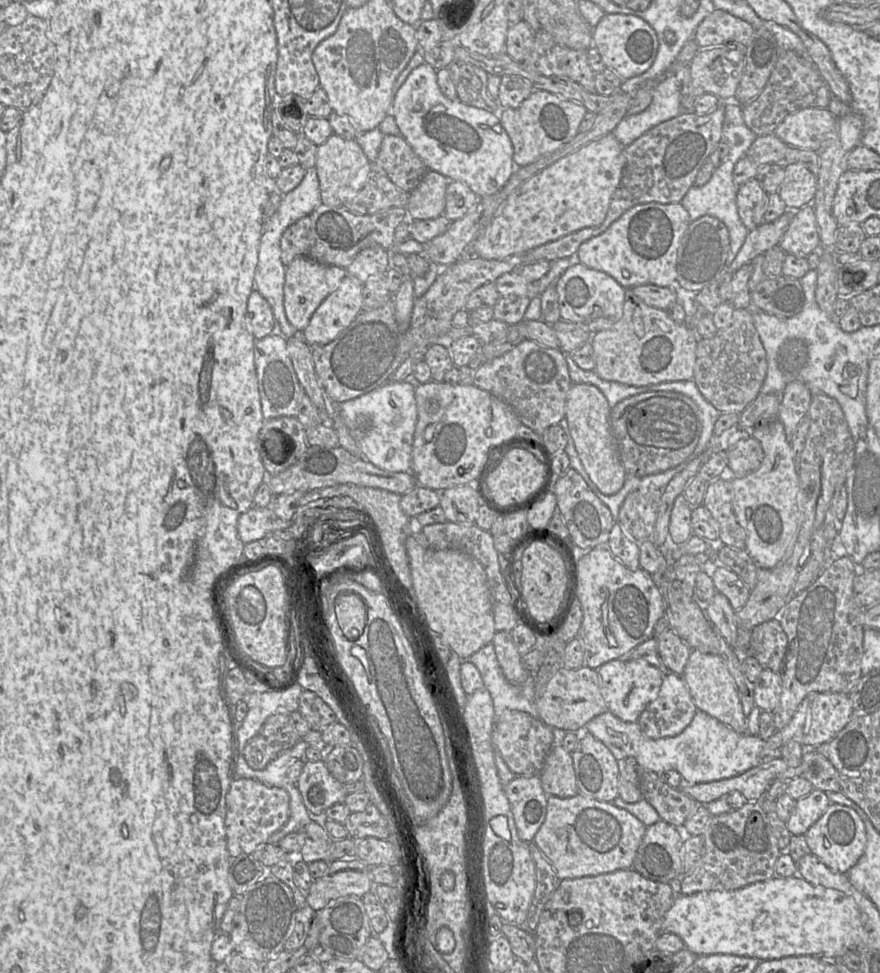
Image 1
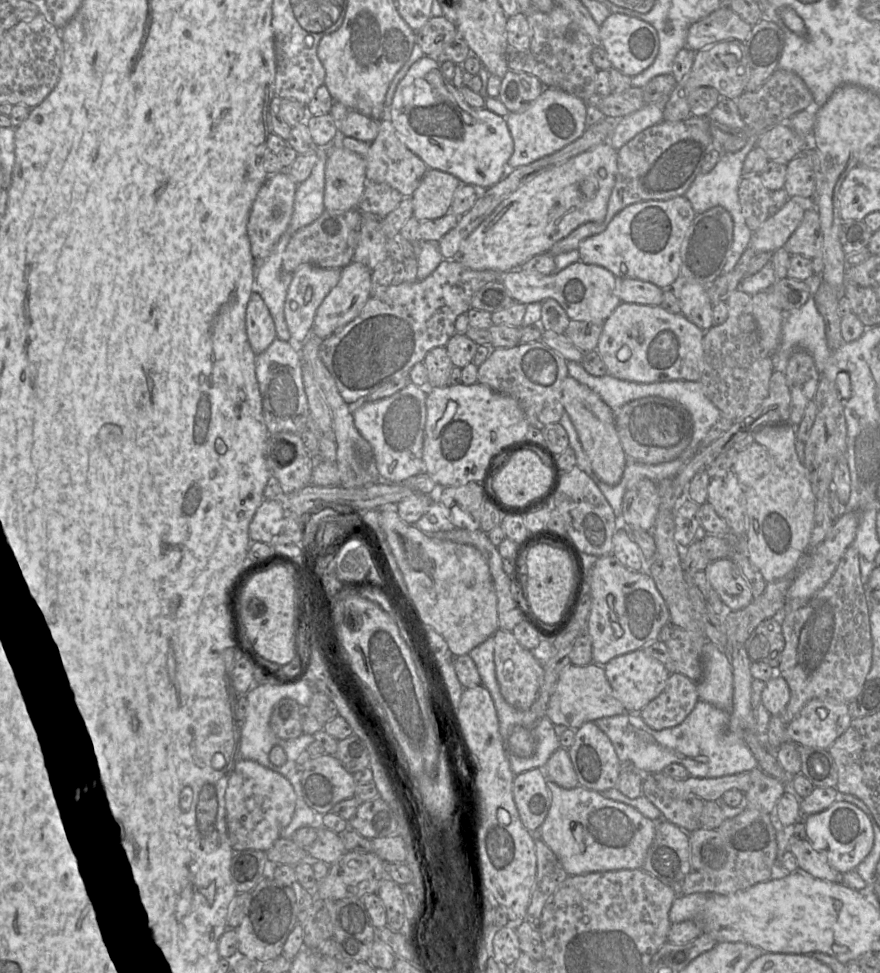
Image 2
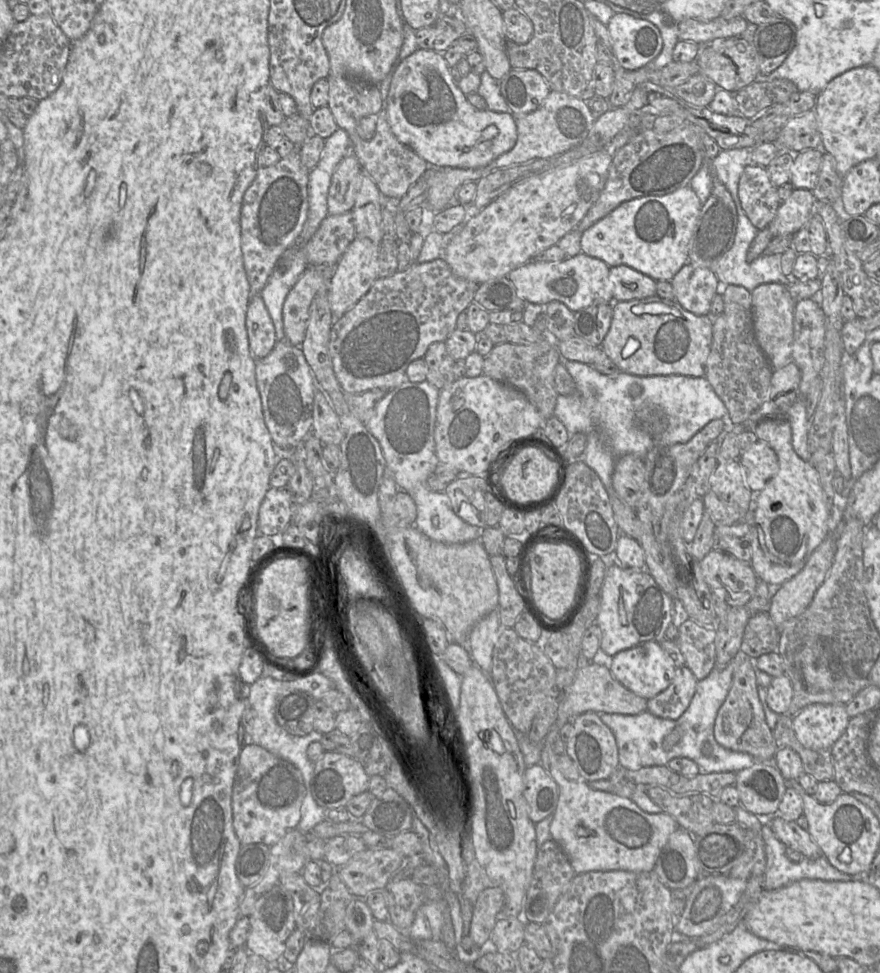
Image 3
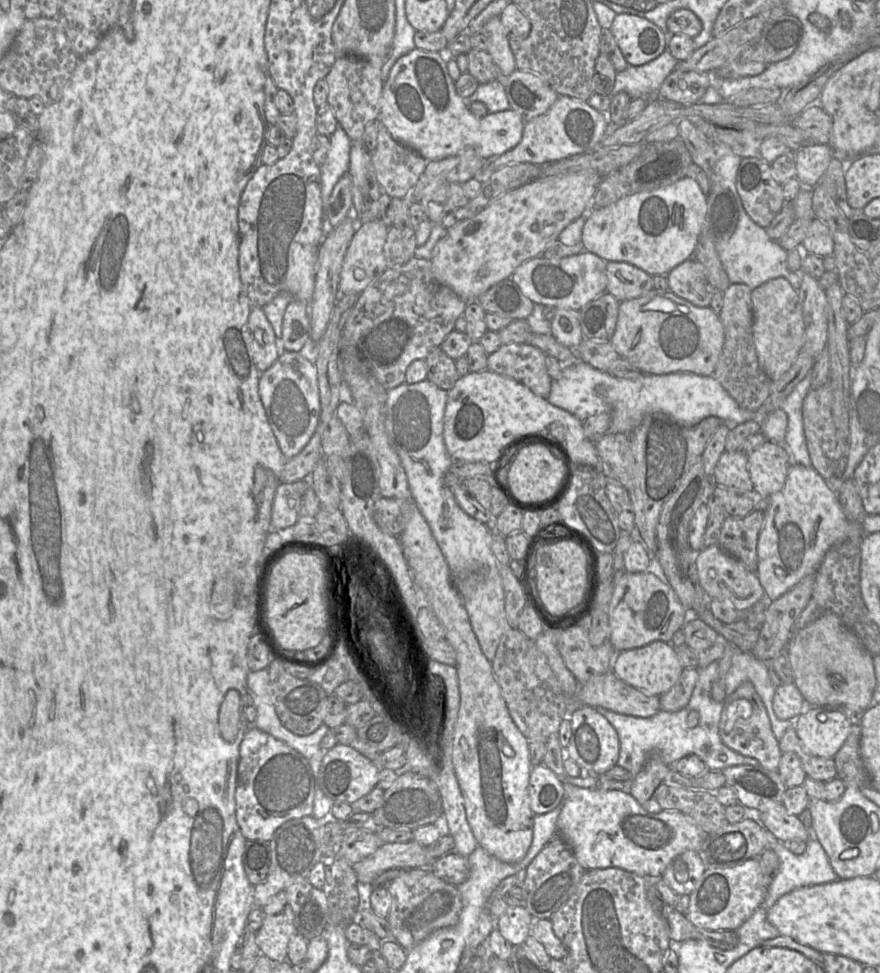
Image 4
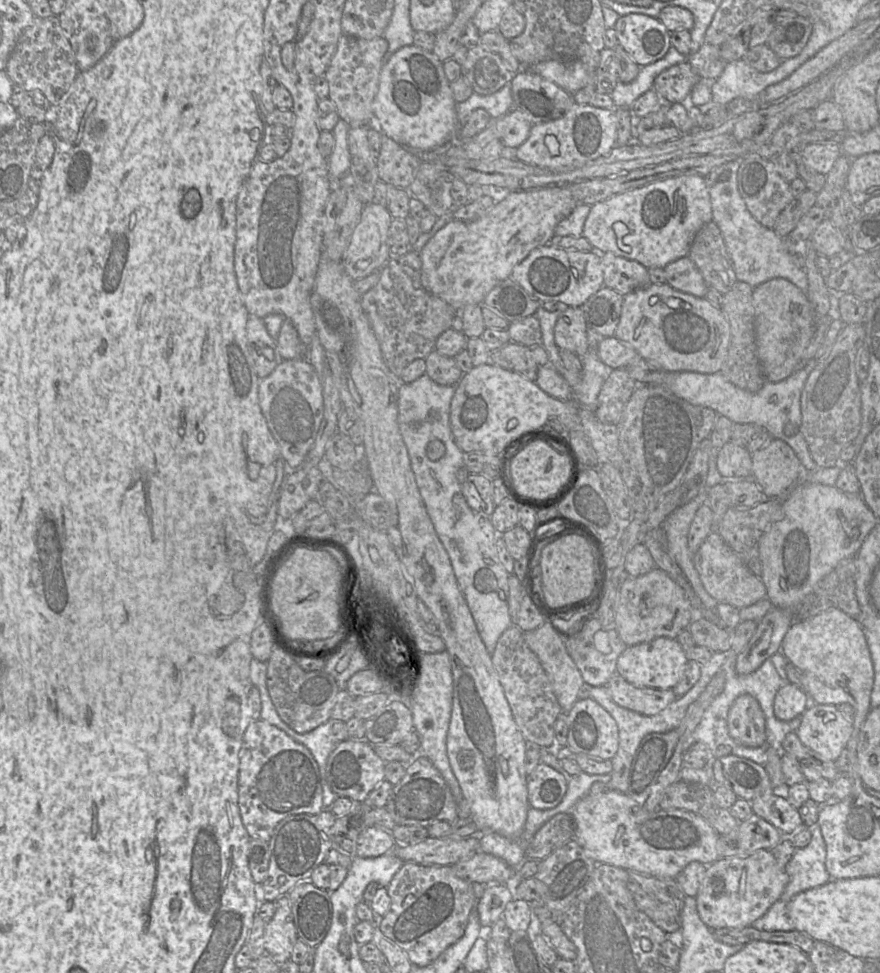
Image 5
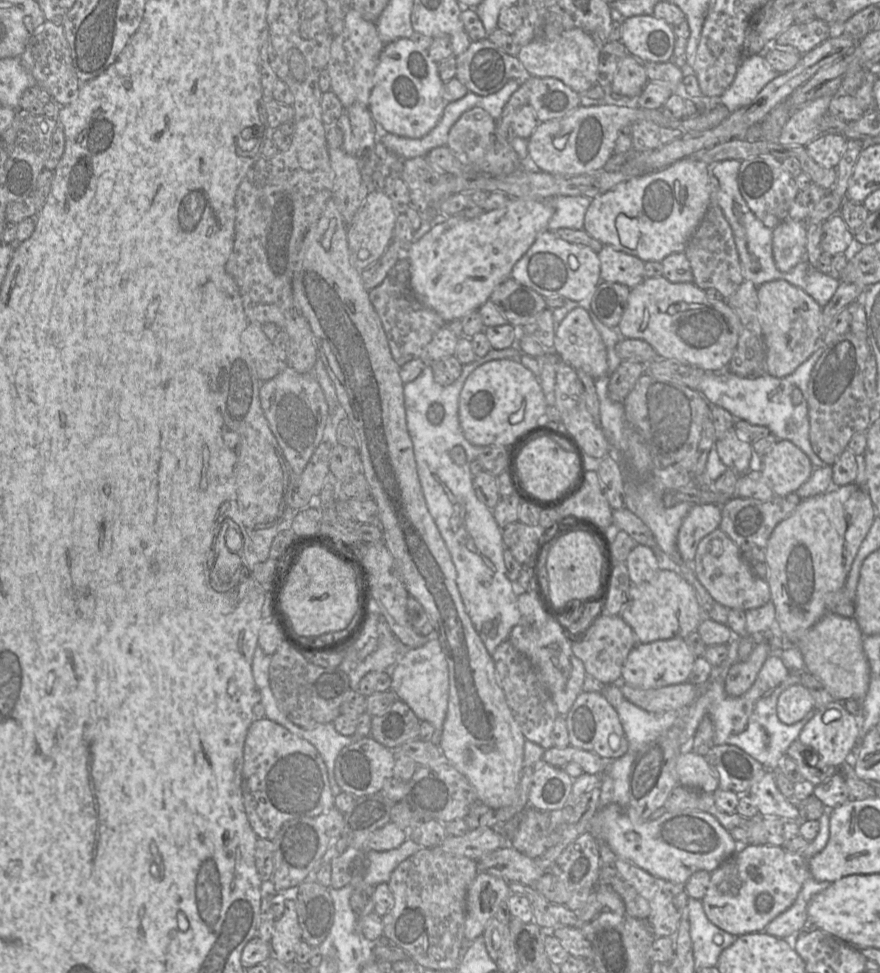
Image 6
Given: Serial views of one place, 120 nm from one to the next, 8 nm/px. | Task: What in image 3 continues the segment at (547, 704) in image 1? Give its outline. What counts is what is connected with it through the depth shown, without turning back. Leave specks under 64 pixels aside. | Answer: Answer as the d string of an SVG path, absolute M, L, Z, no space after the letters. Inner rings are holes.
M593 662L582 663L577 670L574 681L562 694L557 710L556 723L572 722L573 718L585 712L616 713L637 715L647 711L647 700L625 688L612 675L609 668Z

